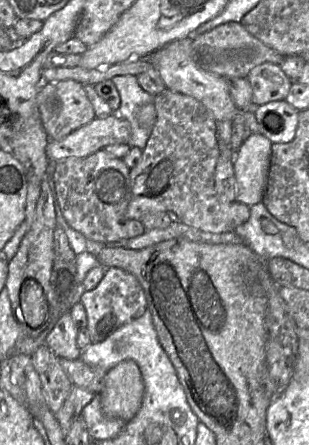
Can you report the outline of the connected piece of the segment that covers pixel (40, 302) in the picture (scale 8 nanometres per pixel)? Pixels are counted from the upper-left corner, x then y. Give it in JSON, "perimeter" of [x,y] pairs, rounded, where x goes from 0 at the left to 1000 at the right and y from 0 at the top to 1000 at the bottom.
{"perimeter":[[[107,627],[84,629],[65,652],[65,694],[81,726],[120,737],[142,721],[155,685],[136,645]]]}

